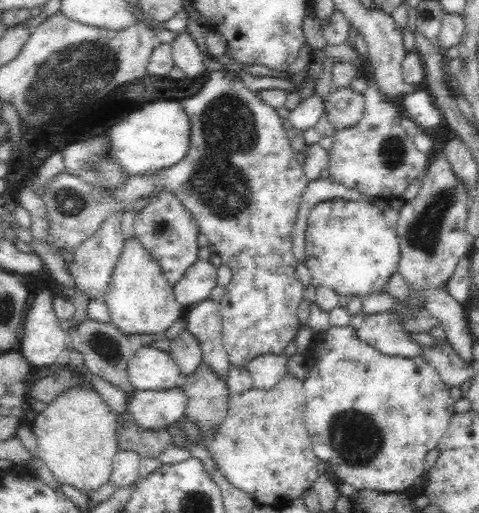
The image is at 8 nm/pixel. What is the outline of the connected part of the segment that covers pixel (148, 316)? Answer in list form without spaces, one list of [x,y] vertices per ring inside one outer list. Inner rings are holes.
[[[134,238],[125,242],[103,299],[110,311],[110,323],[125,335],[162,334],[183,318],[184,306],[175,299],[174,289],[158,262]]]

